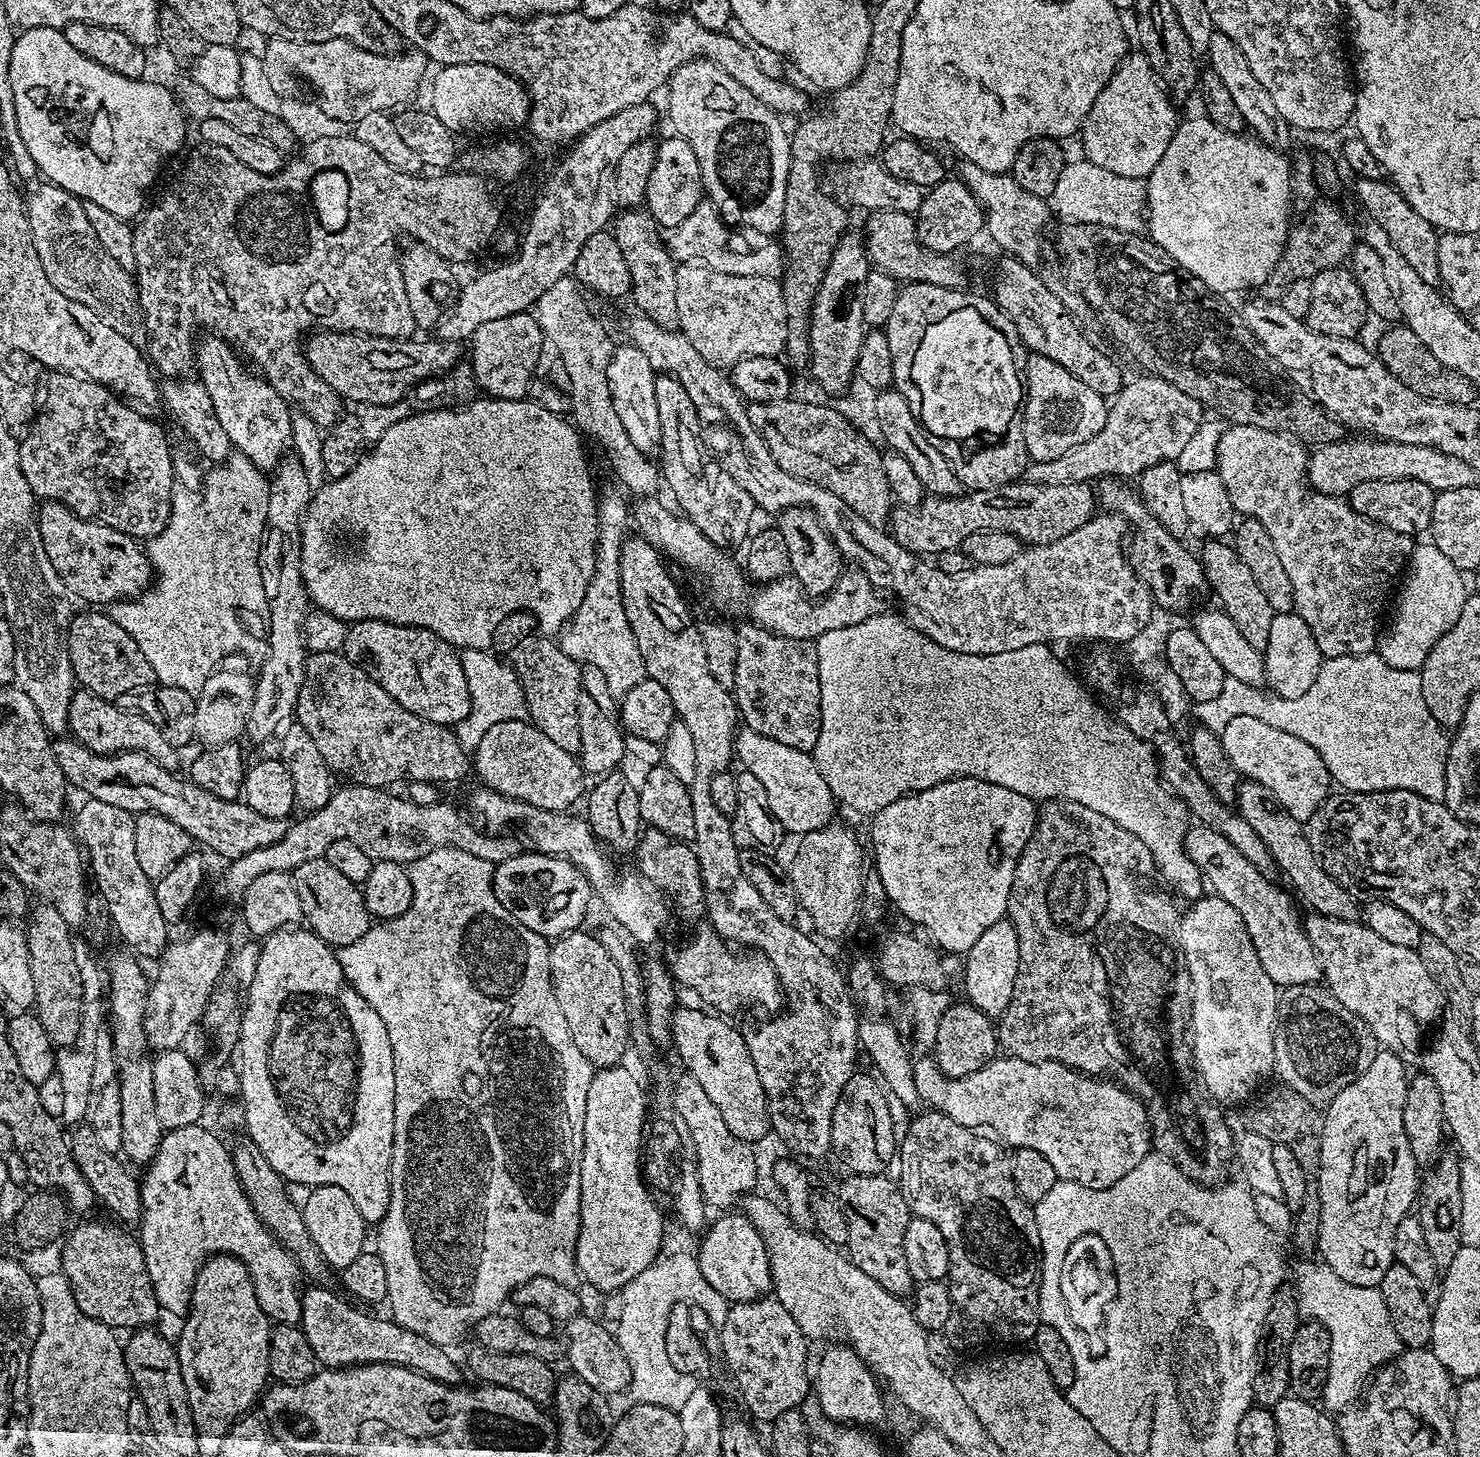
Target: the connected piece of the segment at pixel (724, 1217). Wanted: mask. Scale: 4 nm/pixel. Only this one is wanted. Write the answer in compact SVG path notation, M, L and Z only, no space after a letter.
M720 1214L716 1221L713 1219L703 1233L704 1241L700 1244L698 1259L702 1274L706 1281L725 1296L729 1302L741 1304L747 1300L758 1300L769 1295L772 1288L772 1270L768 1261L768 1250L764 1245L758 1230L749 1222L747 1215L732 1216L736 1214Z

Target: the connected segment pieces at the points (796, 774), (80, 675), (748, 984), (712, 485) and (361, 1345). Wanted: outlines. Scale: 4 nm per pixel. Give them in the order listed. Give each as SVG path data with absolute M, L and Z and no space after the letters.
M744 726L737 731L734 756L744 763L743 771L754 774L754 778L762 782L770 810L785 833L813 832L833 823L835 816L832 815L838 809L838 801L832 796L826 778L822 778L813 753L794 750L794 746L774 742L774 738L766 738L766 734L758 734Z
M77 611L68 621L68 653L77 685L94 696L113 702L129 690L153 687L157 683L154 666L150 666L146 654L138 650L138 642L134 642L107 611L84 611L88 612Z
M703 926L692 936L689 944L684 944L676 952L676 957L670 960L670 971L681 985L693 988L702 999L703 1003L709 1009L715 1010L720 1014L729 1014L728 1012L740 1012L745 1008L746 1011L752 1012L757 1008L764 1014L776 1014L782 1008L782 989L780 978L770 958L766 958L761 952L749 950L743 946L730 946L729 941L718 935L710 926Z
M667 374L657 375L654 398L658 402L658 418L662 422L658 464L662 469L663 483L666 488L668 484L673 498L680 503L679 511L690 522L694 522L694 526L698 526L698 530L702 530L702 534L706 534L710 542L721 546L743 545L753 531L752 515L757 515L758 512L755 502L712 457L712 452L704 441L694 402L690 402L682 382Z
M312 1288L309 1292L307 1289L303 1293L299 1327L303 1328L310 1342L310 1350L314 1350L317 1365L331 1370L351 1368L357 1364L397 1364L441 1380L443 1384L461 1383L459 1366L444 1353L447 1351L441 1345L422 1338L422 1334L414 1334L414 1330L406 1330L391 1318L375 1320L359 1312L355 1303L340 1296L323 1292L320 1288Z

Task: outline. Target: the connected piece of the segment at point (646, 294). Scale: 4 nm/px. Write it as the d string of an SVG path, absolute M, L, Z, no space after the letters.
M643 207L629 208L615 217L610 231L612 237L618 242L618 250L622 250L622 258L626 258L626 266L630 266L632 283L630 300L636 303L635 311L658 322L658 326L676 328L680 322L678 278L676 277L678 264L672 259L672 253L668 250L660 225Z

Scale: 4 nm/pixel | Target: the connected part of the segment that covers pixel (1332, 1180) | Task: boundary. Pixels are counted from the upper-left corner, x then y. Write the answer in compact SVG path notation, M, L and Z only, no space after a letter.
M1377 1051L1374 1062L1370 1062L1370 1070L1350 1082L1324 1112L1320 1170L1314 1177L1314 1187L1320 1195L1320 1228L1316 1231L1318 1256L1338 1278L1363 1288L1377 1287L1382 1282L1382 1274L1390 1270L1396 1259L1395 1231L1418 1200L1418 1165L1414 1154L1410 1154L1406 1126L1402 1126L1410 1072L1404 1069L1400 1059L1397 1053Z

